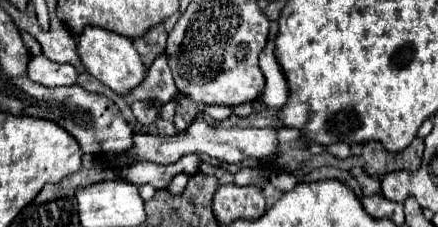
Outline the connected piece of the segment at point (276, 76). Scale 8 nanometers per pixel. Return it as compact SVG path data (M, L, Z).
M268 41L264 51L260 53L260 69L266 79L266 87L258 97L260 103L272 109L280 109L288 101L288 83L286 77L274 57L274 41Z

